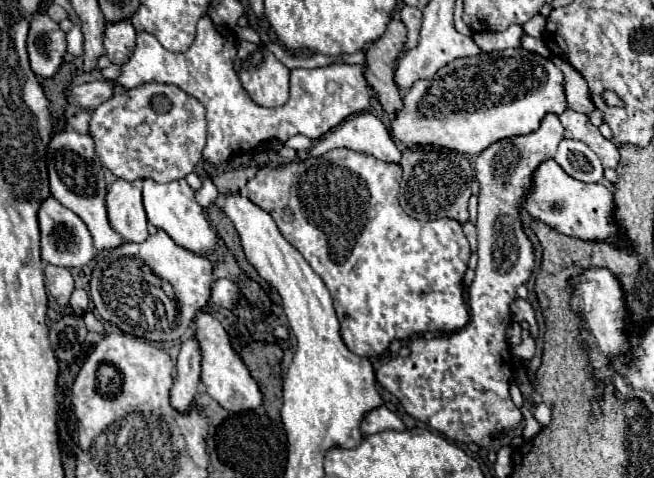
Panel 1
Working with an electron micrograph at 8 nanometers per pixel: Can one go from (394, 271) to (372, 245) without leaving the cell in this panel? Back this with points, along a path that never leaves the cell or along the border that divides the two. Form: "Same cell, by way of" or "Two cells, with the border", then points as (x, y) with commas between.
Same cell, by way of (375, 265)

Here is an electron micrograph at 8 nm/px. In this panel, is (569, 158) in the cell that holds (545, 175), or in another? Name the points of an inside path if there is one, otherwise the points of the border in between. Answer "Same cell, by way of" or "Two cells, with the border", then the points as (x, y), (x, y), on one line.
Two cells, with the border (554, 159), (567, 175), (577, 179), (577, 181), (582, 181), (583, 183), (605, 181)

